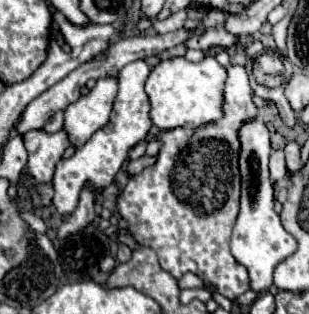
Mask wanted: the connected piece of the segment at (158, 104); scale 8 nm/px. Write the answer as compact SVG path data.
M206 55L202 61L192 63L184 57L174 57L168 61L160 61L152 67L144 91L150 99L150 119L158 129L174 129L174 127L190 127L196 129L204 123L222 117L222 87L226 81L226 69L218 65L218 61Z

